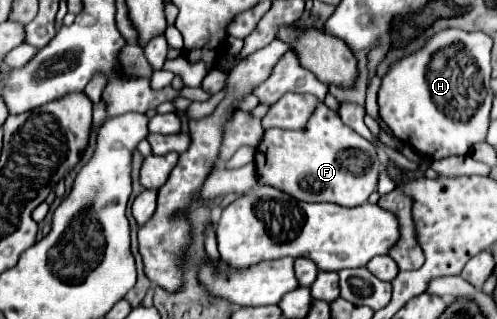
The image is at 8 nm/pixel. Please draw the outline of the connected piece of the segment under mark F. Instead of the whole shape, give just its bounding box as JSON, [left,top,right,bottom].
[256,103,380,207]

